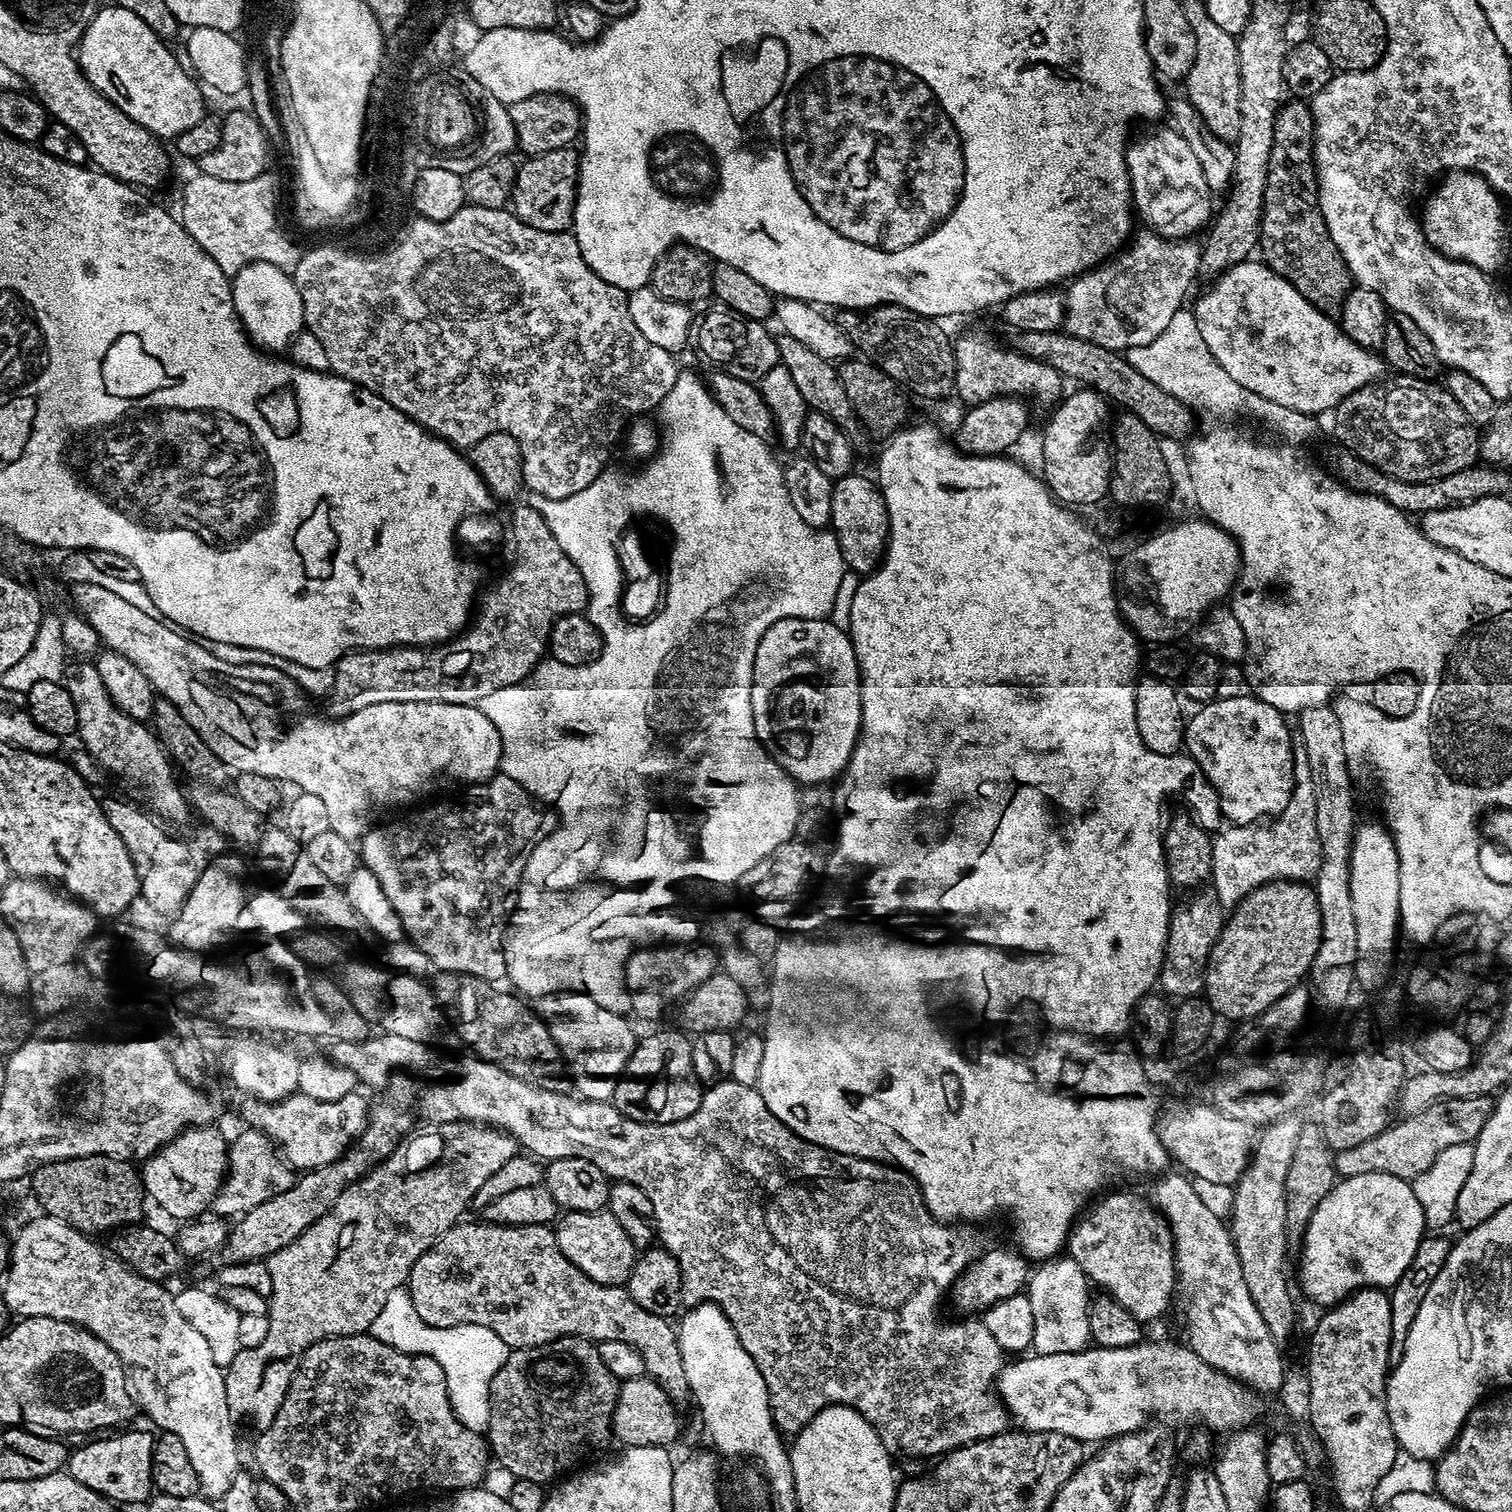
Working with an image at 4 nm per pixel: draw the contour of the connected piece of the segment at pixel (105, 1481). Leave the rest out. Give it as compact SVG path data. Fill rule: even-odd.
M120 1432L109 1440L92 1440L69 1455L66 1471L82 1486L90 1486L100 1496L120 1504L140 1504L153 1495L152 1455L154 1436L148 1432Z

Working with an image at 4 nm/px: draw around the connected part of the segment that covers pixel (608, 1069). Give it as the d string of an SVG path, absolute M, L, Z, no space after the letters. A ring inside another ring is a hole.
M553 994L551 996L539 997L538 1012L546 1021L549 1032L553 1036L554 1042L562 1051L563 1059L572 1063L572 1072L576 1075L575 1091L586 1100L607 1100L611 1101L618 1077L623 1073L628 1059L632 1057L632 1051L635 1050L638 1043L638 1035L634 1029L628 1025L628 1016L619 1012L611 1012L602 1006L598 1006L598 1002L594 1002L594 998L583 994Z

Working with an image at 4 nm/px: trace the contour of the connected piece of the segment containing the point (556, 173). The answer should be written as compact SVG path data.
M575 147L550 150L546 154L527 157L516 169L516 181L512 187L511 211L517 218L526 222L526 226L534 226L534 230L547 232L566 232L573 227L572 219L576 209L576 184L580 181L580 152Z

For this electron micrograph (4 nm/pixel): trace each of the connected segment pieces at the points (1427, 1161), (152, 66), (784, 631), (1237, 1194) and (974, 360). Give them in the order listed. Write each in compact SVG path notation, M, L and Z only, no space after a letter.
M1476 1097L1474 1099L1452 1099L1446 1100L1443 1105L1428 1106L1428 1108L1418 1114L1412 1114L1400 1121L1393 1123L1388 1128L1381 1131L1372 1139L1367 1139L1361 1145L1351 1147L1350 1150L1342 1150L1335 1153L1334 1165L1335 1175L1343 1178L1358 1174L1370 1174L1372 1171L1378 1171L1382 1174L1396 1175L1400 1179L1412 1182L1420 1172L1424 1172L1431 1166L1433 1161L1452 1145L1471 1143L1475 1141L1480 1132L1482 1112L1480 1109L1484 1106L1485 1099Z
M104 6L96 13L84 32L84 37L80 39L78 59L86 78L107 100L114 102L130 118L134 118L134 122L153 132L160 130L160 126L154 124L154 94L162 94L162 80L166 80L168 76L176 76L178 66L182 63L181 57L176 57L168 47L158 34L154 34L154 30L150 30L150 26L146 26L146 22L142 22L142 18L138 18L138 14L125 8Z
M786 618L782 622L774 622L766 634L762 634L762 642L758 642L758 650L754 654L754 670L752 671L752 685L750 686L750 710L754 710L754 730L764 749L774 757L784 771L796 781L797 785L824 784L827 780L835 781L843 773L850 762L854 746L860 737L862 726L862 694L860 693L860 667L854 654L852 638L843 627L831 624L831 619L803 620L802 618Z
M1276 1136L1269 1148L1255 1149L1248 1168L1237 1180L1233 1191L1230 1231L1242 1265L1242 1278L1249 1287L1250 1296L1273 1339L1288 1337L1296 1320L1294 1300L1286 1278L1286 1250L1289 1243L1285 1232L1285 1182L1293 1162L1291 1147L1284 1148L1284 1140Z
M968 332L959 339L956 338L953 352L955 354L954 392L966 406L984 403L996 396L1019 397L1032 394L1038 405L1045 410L1050 410L1063 399L1066 382L1054 367L1011 350L1008 346L1002 348L984 334Z

